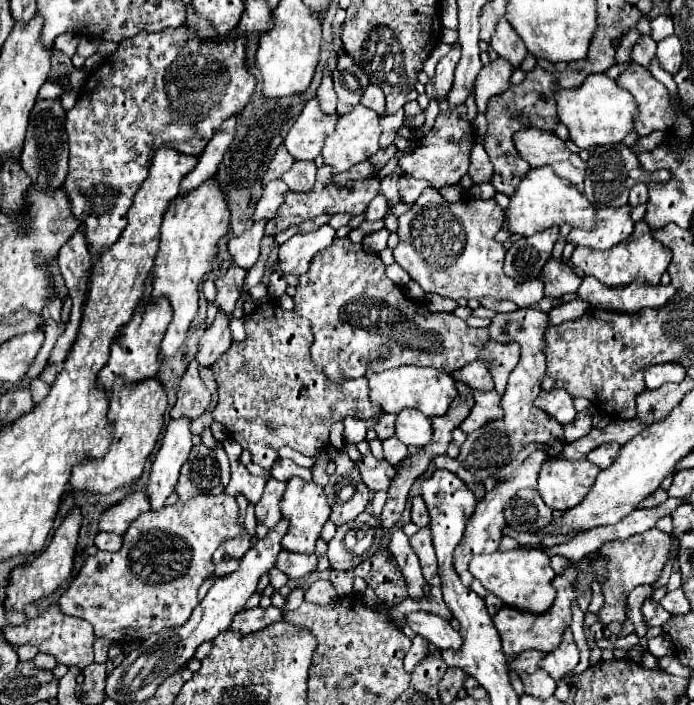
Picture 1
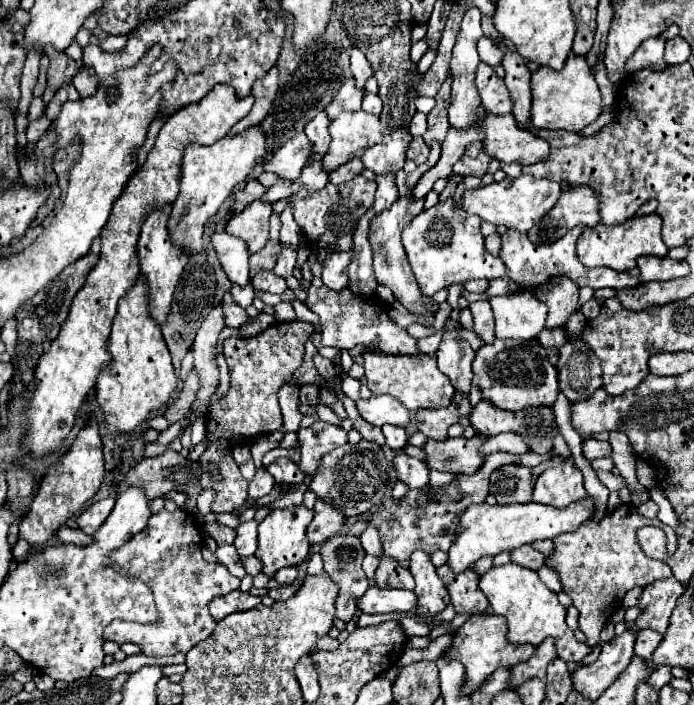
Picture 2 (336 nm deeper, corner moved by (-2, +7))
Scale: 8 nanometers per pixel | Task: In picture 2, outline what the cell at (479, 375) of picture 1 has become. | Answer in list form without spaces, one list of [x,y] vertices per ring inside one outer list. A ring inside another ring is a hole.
[[[455,393],[453,397],[455,403],[451,403],[445,409],[419,409],[415,417],[417,429],[435,441],[445,441],[447,439],[447,429],[455,423],[459,423],[461,417],[471,413],[471,403],[469,397]]]

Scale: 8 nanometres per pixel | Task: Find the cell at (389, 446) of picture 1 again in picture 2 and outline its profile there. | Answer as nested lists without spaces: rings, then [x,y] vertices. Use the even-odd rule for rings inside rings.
[[[385,425],[383,427],[383,433],[385,433],[385,439],[387,439],[387,445],[395,451],[403,449],[405,443],[407,443],[407,433],[403,427],[397,427],[397,425]]]

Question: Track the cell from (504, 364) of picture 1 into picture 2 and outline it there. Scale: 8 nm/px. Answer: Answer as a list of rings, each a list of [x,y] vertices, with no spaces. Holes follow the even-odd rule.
[[[487,299],[475,301],[469,305],[469,309],[475,319],[475,331],[483,337],[485,343],[491,343],[495,339],[495,333],[493,333],[493,311],[489,301]]]

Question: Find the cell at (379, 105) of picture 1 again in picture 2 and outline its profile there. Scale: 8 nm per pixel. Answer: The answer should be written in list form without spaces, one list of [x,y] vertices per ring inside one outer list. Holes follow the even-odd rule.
[[[365,93],[365,97],[363,97],[363,111],[365,113],[373,113],[373,115],[381,115],[381,109],[383,109],[383,103],[381,103],[379,95]]]

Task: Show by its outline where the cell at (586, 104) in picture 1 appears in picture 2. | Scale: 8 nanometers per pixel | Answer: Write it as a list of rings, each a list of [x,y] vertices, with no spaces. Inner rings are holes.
[[[569,55],[565,67],[561,71],[553,71],[549,67],[539,67],[531,75],[531,123],[537,129],[563,129],[563,131],[581,131],[589,123],[593,123],[601,113],[601,93],[591,75],[591,67],[585,57]]]

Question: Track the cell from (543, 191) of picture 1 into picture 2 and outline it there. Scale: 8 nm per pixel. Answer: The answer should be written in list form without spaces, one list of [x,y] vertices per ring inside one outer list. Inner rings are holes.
[[[519,175],[517,179],[505,177],[499,183],[465,191],[461,207],[469,213],[479,215],[483,221],[489,221],[493,225],[505,225],[507,229],[517,229],[521,233],[527,233],[537,221],[543,219],[545,213],[553,209],[559,195],[561,195],[561,185],[557,181],[535,179],[531,175]]]

